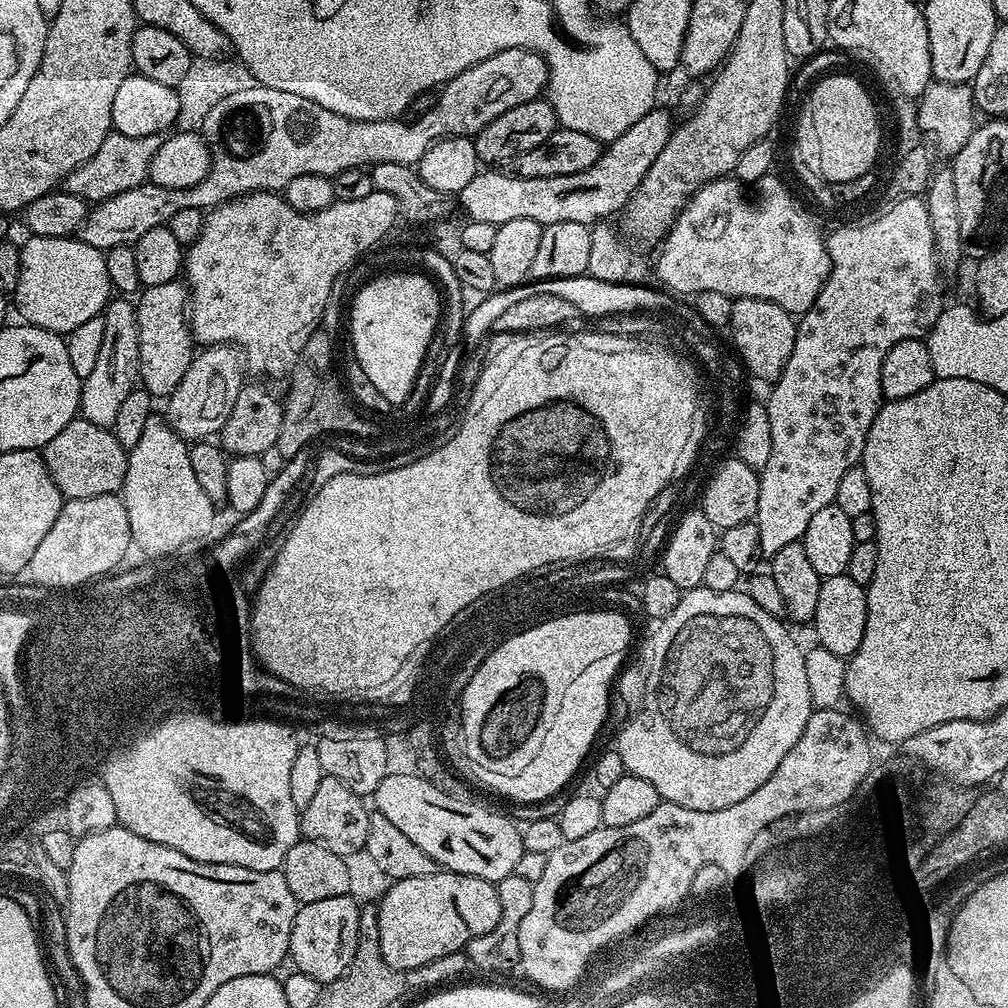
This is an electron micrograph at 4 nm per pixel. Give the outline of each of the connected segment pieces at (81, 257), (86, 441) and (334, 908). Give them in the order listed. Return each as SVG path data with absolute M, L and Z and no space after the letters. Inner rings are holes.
M29 235L27 239L28 241L23 241L20 249L22 274L18 274L18 286L14 293L15 311L17 308L27 323L61 334L73 332L75 328L82 326L82 322L90 322L90 318L101 315L108 307L109 299L114 292L110 278L106 274L104 252L90 246L84 240L71 236L46 238Z
M77 418L62 426L48 445L42 449L46 470L54 478L65 500L78 498L98 498L102 494L116 494L123 489L126 470L128 469L128 452L118 442L111 428L94 426L94 422Z
M351 895L325 898L323 902L299 905L294 918L294 930L290 930L288 955L295 971L318 978L320 984L334 982L344 973L354 958L354 950L360 937L361 905L352 901Z

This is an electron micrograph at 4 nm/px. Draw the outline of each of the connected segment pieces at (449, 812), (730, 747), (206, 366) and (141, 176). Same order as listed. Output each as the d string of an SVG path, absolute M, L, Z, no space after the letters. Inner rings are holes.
M389 772L378 786L375 800L375 811L394 822L414 846L426 850L441 869L449 872L495 882L513 875L518 858L525 852L522 831L511 815L503 816L492 808L483 808L478 802L458 802L422 777Z
M703 586L687 589L681 595L678 606L670 615L659 621L656 637L652 640L652 661L648 668L648 685L644 688L644 709L633 715L628 723L616 733L614 751L622 754L624 771L629 776L646 778L654 790L658 790L661 801L678 806L686 806L686 810L726 810L726 806L734 806L734 802L742 802L742 798L750 798L766 778L778 770L778 762L790 754L790 746L802 738L802 730L806 730L806 722L814 711L810 694L810 685L806 680L805 649L796 645L794 637L788 633L789 625L783 619L771 616L766 610L751 600L747 591L733 590L719 592Z
M201 347L193 355L186 374L182 374L182 382L178 382L171 396L167 397L167 424L189 442L199 442L215 437L223 428L226 418L230 418L230 410L234 410L238 390L245 380L242 360L235 347ZM240 368L242 373L240 373Z
M113 130L108 133L106 142L102 142L98 154L82 162L82 166L78 166L67 176L62 185L63 191L89 202L99 202L136 188L148 180L148 167L163 141L163 135L134 138Z

